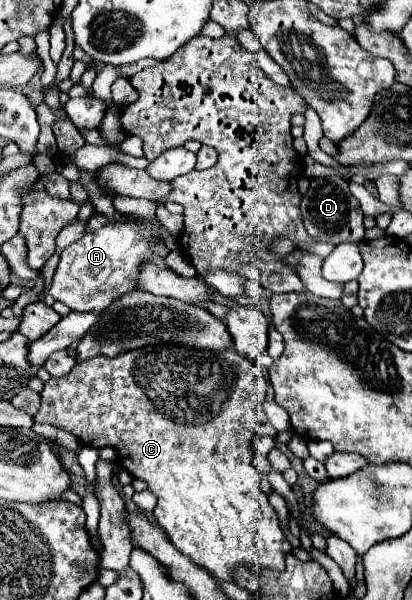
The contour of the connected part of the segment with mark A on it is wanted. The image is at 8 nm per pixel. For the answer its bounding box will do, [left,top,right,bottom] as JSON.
[48,215,166,313]

